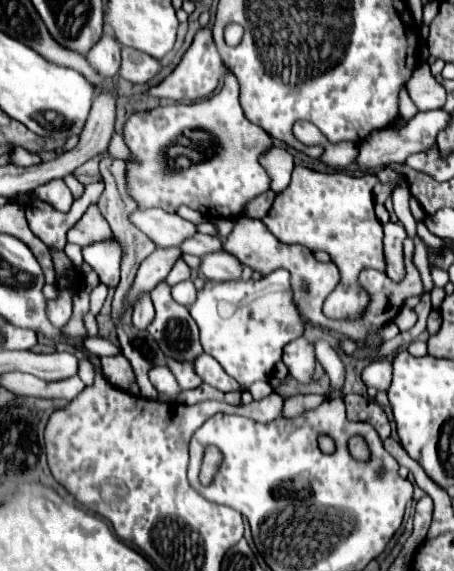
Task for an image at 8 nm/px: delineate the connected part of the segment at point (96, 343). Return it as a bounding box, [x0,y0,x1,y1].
[86,338,120,356]

